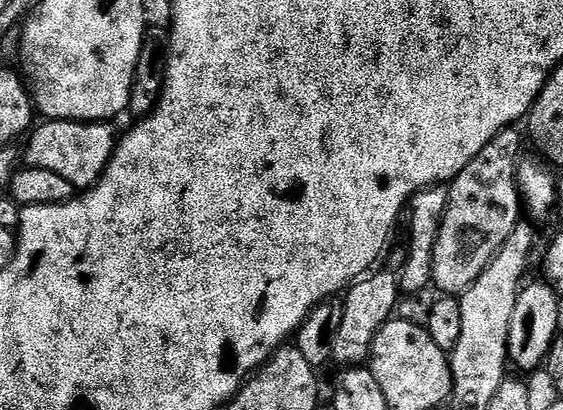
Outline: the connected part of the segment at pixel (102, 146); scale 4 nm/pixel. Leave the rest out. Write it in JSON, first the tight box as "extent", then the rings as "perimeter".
{"extent":[22,120,118,191],"perimeter":[[[45,120],[40,124],[31,130],[27,138],[28,150],[22,153],[23,160],[25,157],[28,160],[25,162],[33,169],[62,175],[62,179],[67,179],[77,191],[97,185],[116,149],[118,133],[111,129],[113,126],[102,121]]]}

